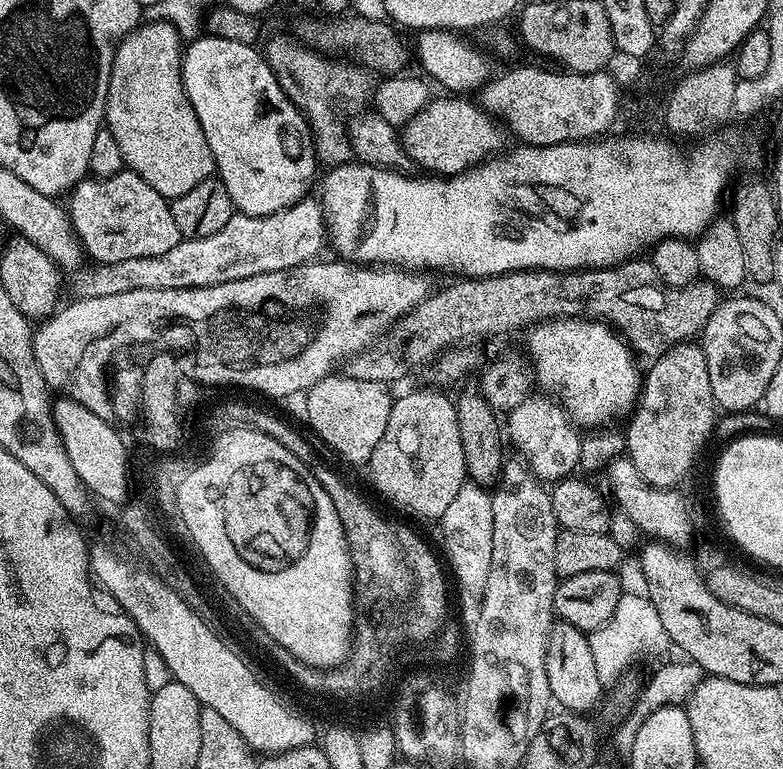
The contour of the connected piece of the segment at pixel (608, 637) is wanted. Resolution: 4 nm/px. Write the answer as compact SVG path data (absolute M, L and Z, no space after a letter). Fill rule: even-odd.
M625 591L620 597L618 606L614 610L614 614L602 625L598 630L587 633L591 653L594 656L595 669L598 670L598 678L602 682L616 679L628 666L635 656L646 651L647 648L655 646L659 640L665 639L662 630L662 618L658 618L658 610L654 610L654 606L648 601L647 595L636 592Z

